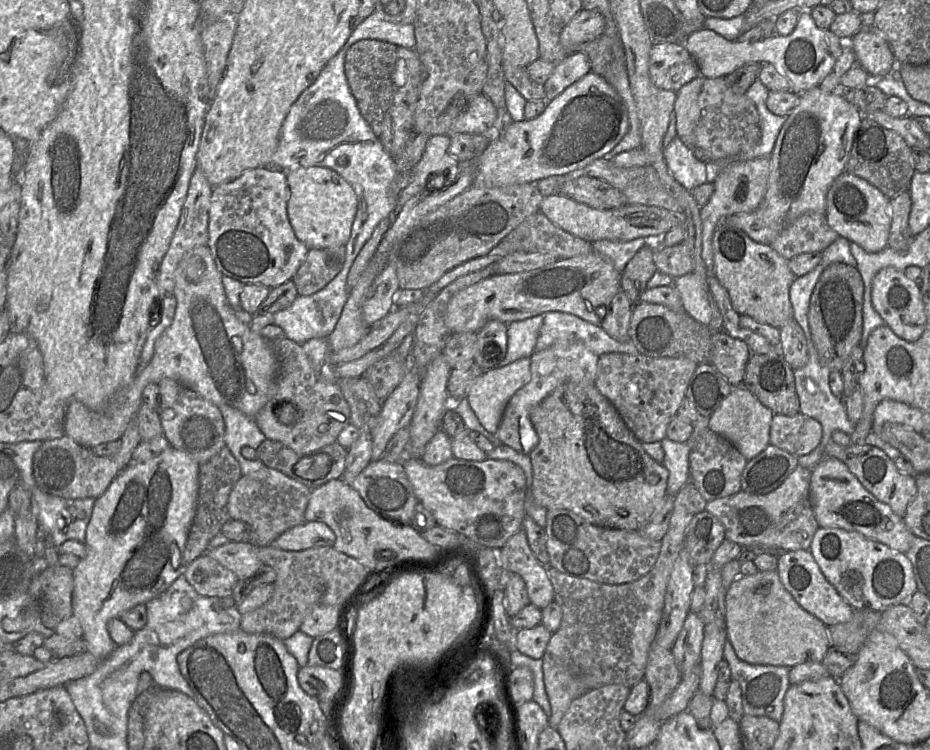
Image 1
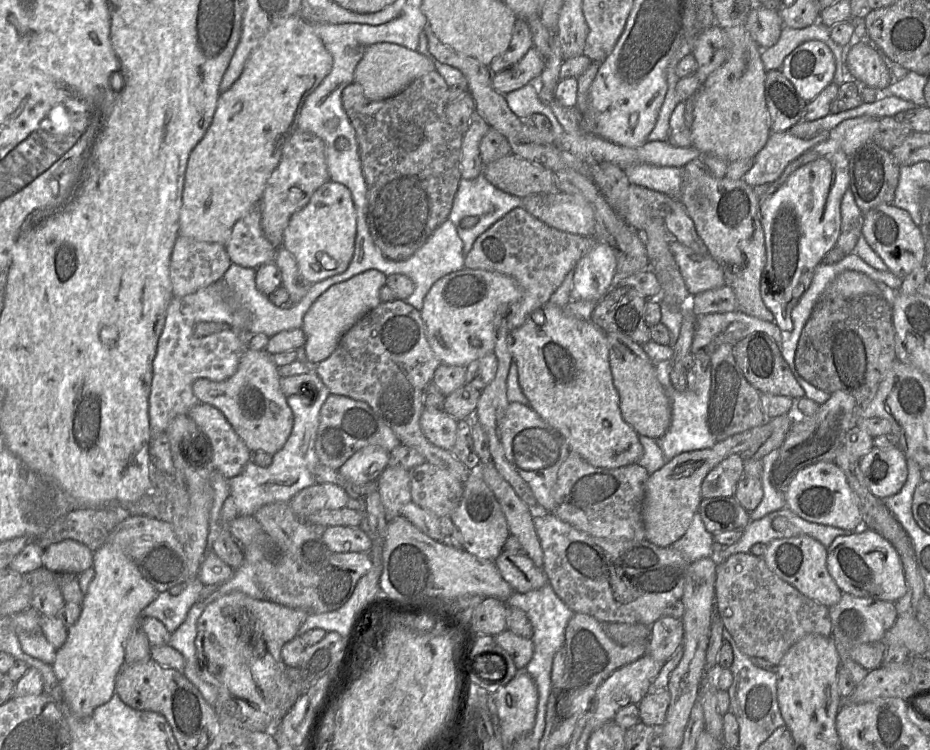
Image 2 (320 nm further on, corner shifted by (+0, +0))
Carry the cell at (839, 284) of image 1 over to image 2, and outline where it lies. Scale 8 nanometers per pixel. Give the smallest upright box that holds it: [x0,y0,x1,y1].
[795,295,897,404]

